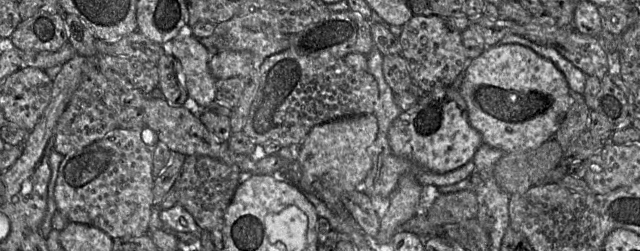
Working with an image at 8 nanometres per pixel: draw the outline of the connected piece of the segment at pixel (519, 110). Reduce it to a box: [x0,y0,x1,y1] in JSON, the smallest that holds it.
[459,44,571,154]

